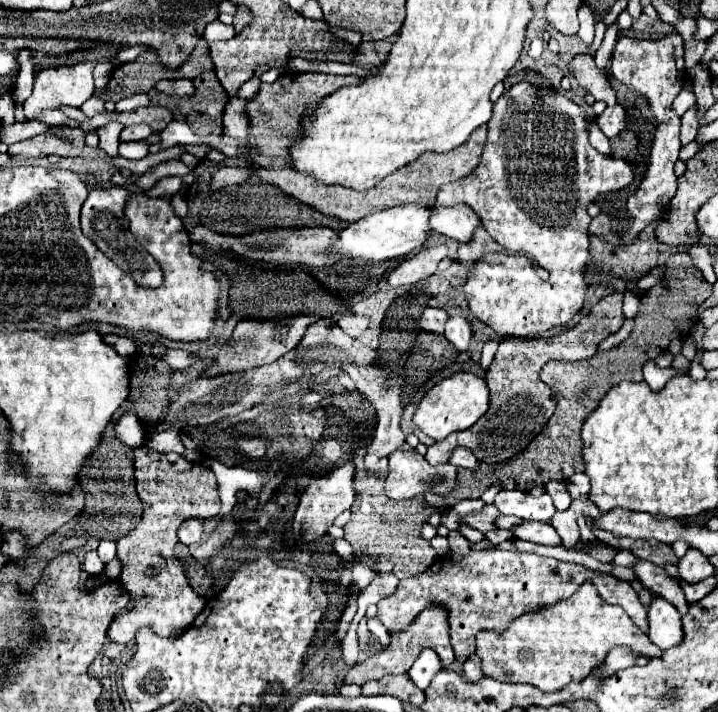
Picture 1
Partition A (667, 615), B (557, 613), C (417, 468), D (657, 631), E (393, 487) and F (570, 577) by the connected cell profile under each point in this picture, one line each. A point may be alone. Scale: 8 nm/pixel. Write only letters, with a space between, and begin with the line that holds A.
A D
B
C E
F

